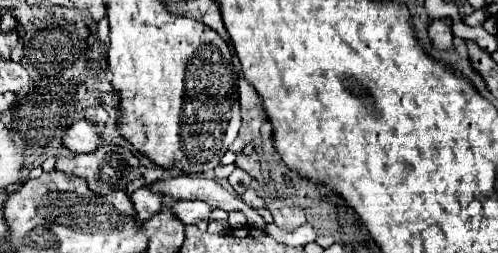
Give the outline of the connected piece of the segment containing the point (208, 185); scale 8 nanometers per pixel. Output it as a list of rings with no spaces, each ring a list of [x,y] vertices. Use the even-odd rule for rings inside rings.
[[[175,176],[161,178],[155,184],[159,192],[167,192],[173,200],[207,200],[215,208],[229,212],[243,212],[247,216],[247,224],[253,228],[263,228],[263,218],[259,210],[247,206],[243,198],[235,190],[223,188],[215,178],[209,176]]]

